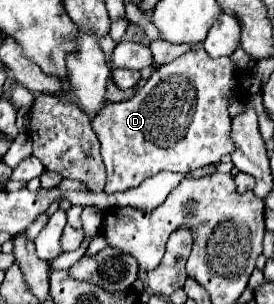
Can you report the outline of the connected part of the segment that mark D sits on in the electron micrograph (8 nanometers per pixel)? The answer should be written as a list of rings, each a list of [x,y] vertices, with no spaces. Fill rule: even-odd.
[[[202,47],[188,51],[174,59],[168,65],[162,65],[146,81],[146,85],[136,91],[136,95],[122,103],[108,103],[104,113],[92,119],[92,129],[102,145],[102,159],[106,165],[108,181],[106,193],[126,191],[138,187],[142,181],[154,177],[160,171],[178,171],[190,173],[204,165],[218,163],[222,155],[232,153],[232,141],[228,139],[230,115],[228,115],[228,97],[236,97],[240,79],[230,57],[212,59]]]

